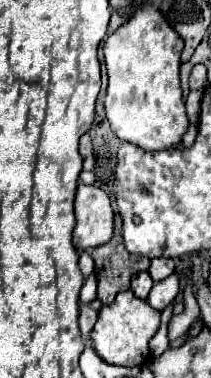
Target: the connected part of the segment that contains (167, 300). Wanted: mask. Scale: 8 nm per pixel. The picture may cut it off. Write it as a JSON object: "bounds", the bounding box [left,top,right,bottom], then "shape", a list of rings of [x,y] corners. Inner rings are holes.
{"bounds":[147,274,179,310],"shape":[[[171,274],[169,278],[161,280],[161,282],[155,282],[155,286],[151,288],[151,294],[147,298],[147,302],[155,308],[155,310],[163,310],[167,308],[175,296],[179,294],[179,276],[177,274]]]}

